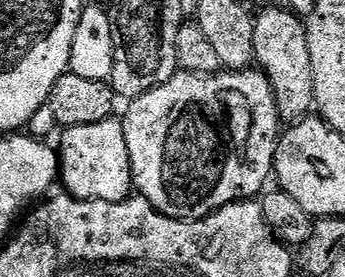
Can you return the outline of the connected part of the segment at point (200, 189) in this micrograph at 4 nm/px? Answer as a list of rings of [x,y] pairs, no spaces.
[[[259,68],[230,70],[210,75],[178,72],[173,78],[166,80],[166,84],[131,99],[127,106],[128,111],[122,114],[122,121],[126,132],[126,148],[130,152],[132,185],[135,193],[139,197],[145,198],[162,216],[173,218],[179,222],[197,222],[206,216],[210,216],[216,210],[221,210],[223,206],[229,206],[231,202],[255,199],[265,189],[263,186],[267,184],[268,178],[270,182],[273,177],[276,164],[276,145],[280,143],[282,123],[276,97],[274,96],[274,88],[270,84],[270,80],[264,75],[263,70]]]

